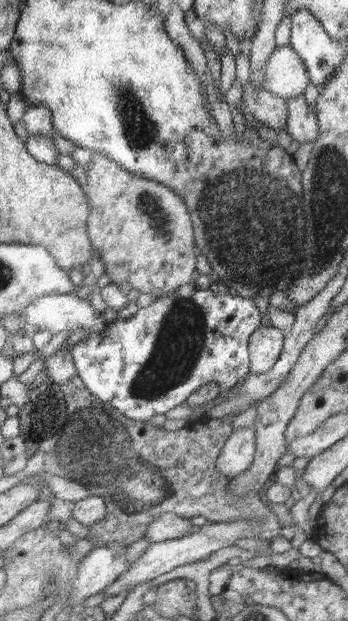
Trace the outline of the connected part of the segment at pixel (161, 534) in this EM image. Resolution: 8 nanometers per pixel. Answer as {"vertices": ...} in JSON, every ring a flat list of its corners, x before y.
{"vertices":[[175,513,160,514,155,521,147,525,146,535,151,543,181,539,191,533,191,520]]}

